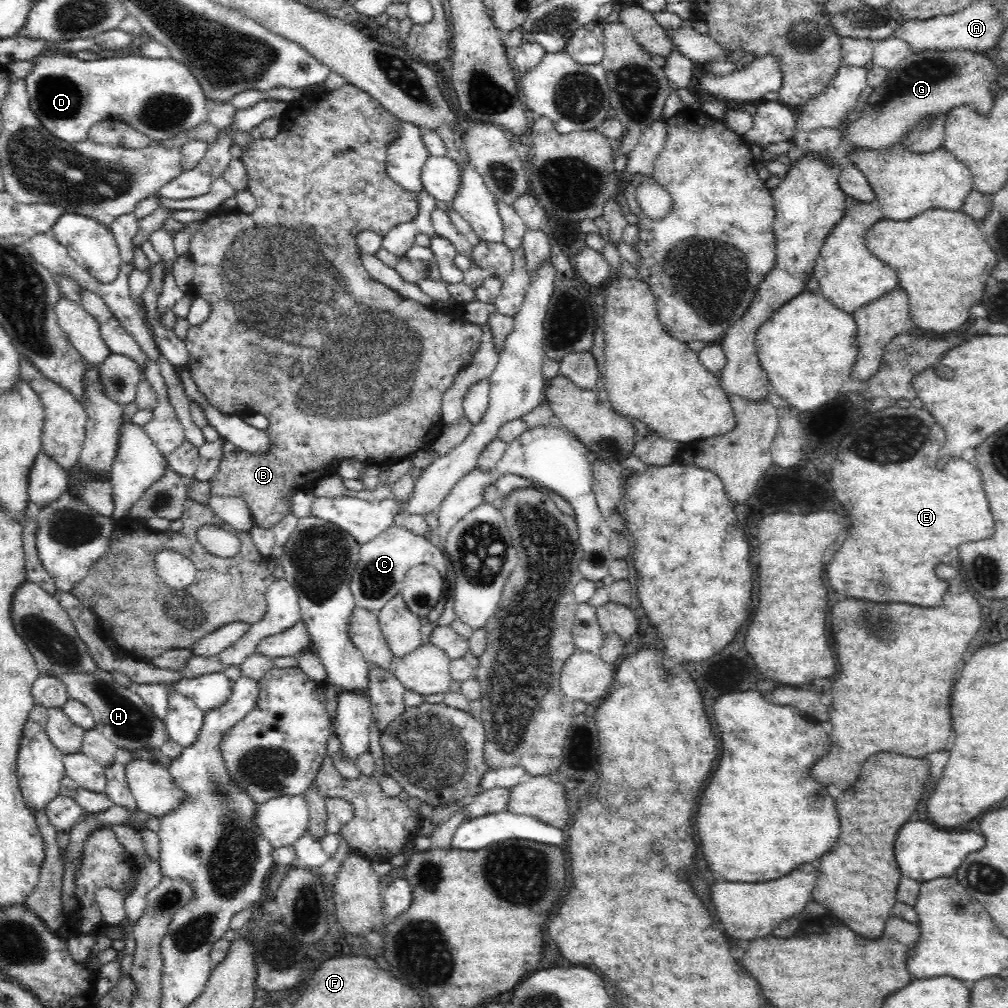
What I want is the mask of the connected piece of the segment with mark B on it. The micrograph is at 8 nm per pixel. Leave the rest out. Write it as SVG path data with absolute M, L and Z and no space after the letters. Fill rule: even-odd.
M348 82L333 91L318 92L314 95L302 94L298 100L289 104L281 120L280 132L275 137L255 140L249 148L243 150L241 161L248 176L247 189L257 200L254 212L228 214L228 216L215 214L214 218L210 218L206 224L203 224L191 239L189 256L195 264L195 273L190 289L209 302L211 311L203 323L191 326L184 340L190 356L186 369L190 372L191 380L196 384L198 391L210 406L225 416L250 413L266 416L268 427L264 432L268 436L268 452L250 454L246 450L240 450L239 454L223 454L219 468L209 484L213 496L242 498L250 509L253 524L270 530L284 516L292 513L291 504L294 504L294 494L311 491L318 480L336 474L337 466L344 459L354 458L368 465L385 466L411 458L418 450L428 449L444 429L441 418L442 398L452 388L454 378L460 372L464 372L466 367L472 366L478 354L481 338L481 327L464 318L463 308L466 303L455 301L454 306L450 306L448 310L441 310L432 309L421 302L414 302L407 298L398 298L400 294L396 290L390 290L378 280L373 280L363 267L361 250L356 242L356 235L360 231L370 230L379 235L385 235L391 228L398 227L399 224L412 220L416 216L417 195L396 184L388 176L386 168L388 150L397 139L401 124L404 122L382 108L382 105L367 92Z

